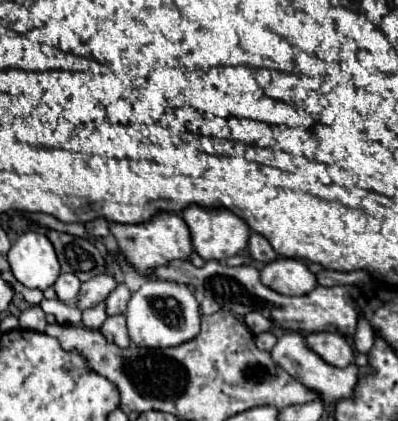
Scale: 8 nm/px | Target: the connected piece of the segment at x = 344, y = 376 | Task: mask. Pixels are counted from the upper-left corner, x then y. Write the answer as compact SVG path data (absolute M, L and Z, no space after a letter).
M289 332L285 336L281 336L277 340L277 344L271 350L273 360L285 370L289 372L289 376L293 376L297 382L305 384L305 388L313 388L313 392L321 392L321 402L323 404L333 404L333 402L341 402L347 400L349 396L353 396L353 388L357 388L357 380L359 380L359 370L355 364L347 366L347 368L335 368L331 364L327 364L325 360L321 360L315 352L311 352L303 340L301 334L297 332Z

